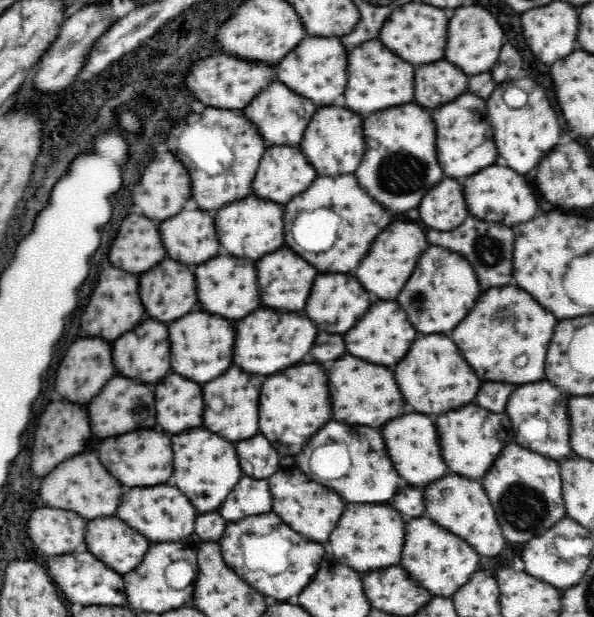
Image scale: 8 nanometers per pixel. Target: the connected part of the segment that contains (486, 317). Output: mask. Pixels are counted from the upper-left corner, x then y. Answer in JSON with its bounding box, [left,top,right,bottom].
[453,286,557,382]

